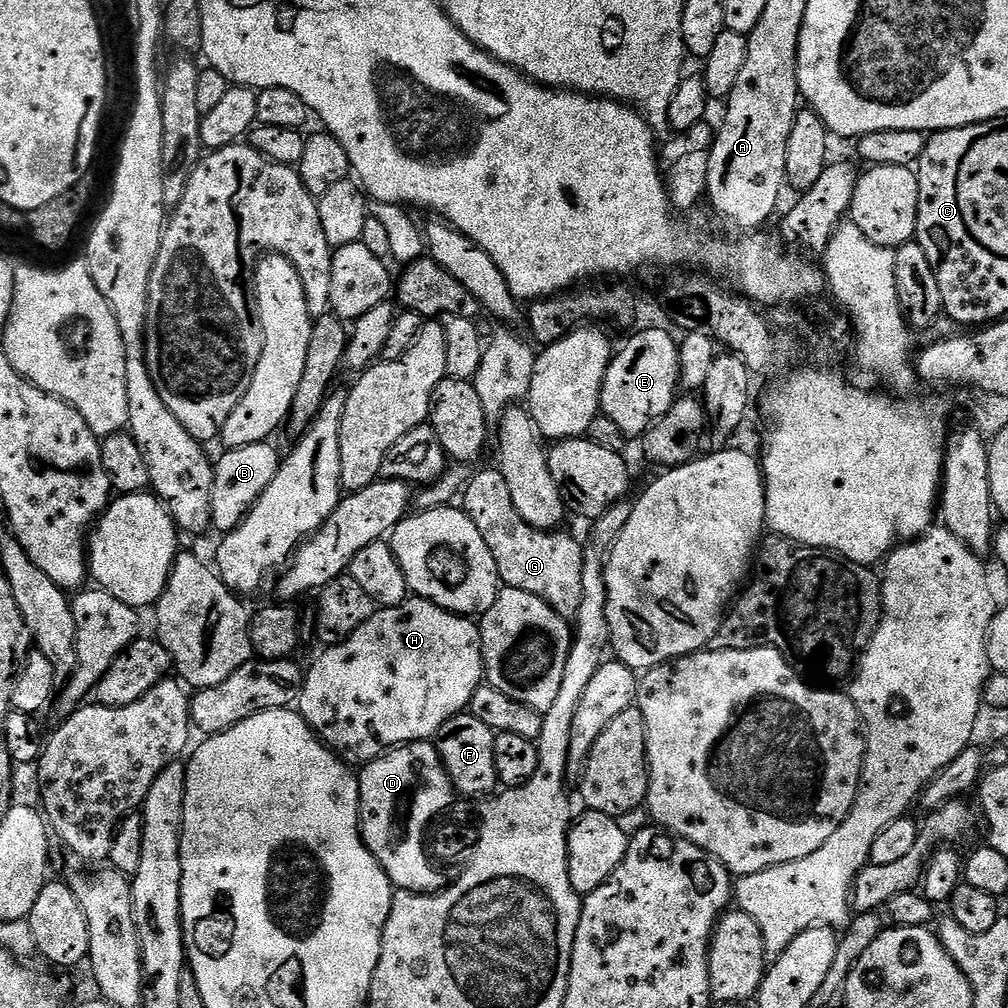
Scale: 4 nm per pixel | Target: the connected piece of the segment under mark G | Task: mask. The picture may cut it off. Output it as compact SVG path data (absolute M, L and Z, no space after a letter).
M492 466L483 472L477 471L476 476L462 493L462 507L464 513L478 526L478 534L482 534L486 546L490 546L490 554L494 554L494 562L498 565L498 574L507 587L526 590L542 602L546 602L562 617L575 617L580 599L582 598L582 566L584 565L584 545L575 540L565 530L545 530L530 526L514 510L514 502L510 498L510 490L506 486L506 478L502 478L499 467Z

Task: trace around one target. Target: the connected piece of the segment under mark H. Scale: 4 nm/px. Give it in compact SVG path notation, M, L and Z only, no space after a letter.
M410 598L402 606L393 608L380 608L369 620L362 622L350 638L346 638L340 644L334 644L323 649L324 653L312 664L312 669L307 669L304 678L304 689L298 701L298 711L304 720L316 731L316 735L349 765L363 766L371 760L376 760L385 749L391 750L397 746L428 742L436 735L436 731L450 718L461 715L471 705L474 698L474 690L485 683L484 655L482 654L482 642L480 641L480 625L475 619L467 616L457 616L454 612L447 612L434 602L419 598Z

